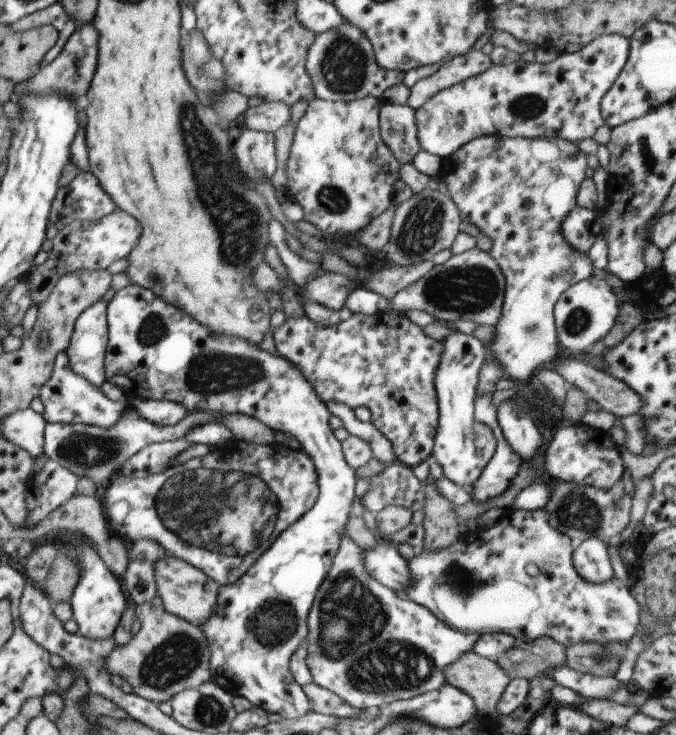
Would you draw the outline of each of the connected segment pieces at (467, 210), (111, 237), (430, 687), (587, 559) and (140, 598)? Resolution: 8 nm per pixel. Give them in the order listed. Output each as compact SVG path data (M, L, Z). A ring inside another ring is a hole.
M481 136L442 158L439 175L446 182L445 191L458 207L461 219L477 226L484 236L492 240L490 256L505 276L502 316L494 326L495 335L485 344L485 349L513 382L535 382L534 374L538 369L562 354L553 315L555 304L570 285L592 276L594 266L588 253L574 250L561 232L562 223L577 206L577 194L585 179L586 168L586 154L576 143L546 137L498 140L494 136Z
M116 210L114 214L103 216L100 220L74 221L64 226L52 240L53 248L48 252L48 258L44 264L32 266L30 272L23 276L23 281L30 288L32 305L39 307L62 276L82 269L104 270L116 260L126 258L136 246L140 232L142 232L140 224L122 210Z
M348 535L335 553L332 566L325 576L308 613L307 645L308 670L314 684L334 692L356 710L376 709L384 705L408 700L432 692L448 684L444 668L454 664L460 656L472 652L478 633L460 632L442 622L425 606L386 588L364 566L364 552Z
M598 537L584 540L572 553L576 572L590 584L606 584L614 577L607 544Z
M142 557L129 562L124 572L123 588L134 606L152 602L157 595L154 565L148 564Z

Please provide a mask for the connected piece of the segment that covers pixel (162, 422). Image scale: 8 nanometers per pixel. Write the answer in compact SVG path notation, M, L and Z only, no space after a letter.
M128 397L127 401L144 420L158 426L174 426L187 415L183 405L167 400L144 400Z

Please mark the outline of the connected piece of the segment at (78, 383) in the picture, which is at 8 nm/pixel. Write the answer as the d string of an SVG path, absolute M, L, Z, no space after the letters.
M65 351L54 356L48 379L42 385L40 394L42 404L44 404L44 412L41 415L47 423L78 423L110 428L120 420L120 416L126 410L126 402L110 400L98 386L94 386L86 378L74 374Z

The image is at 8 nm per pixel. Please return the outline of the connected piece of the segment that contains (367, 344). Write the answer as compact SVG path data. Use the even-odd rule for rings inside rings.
M390 309L372 316L353 313L346 322L341 322L336 324L336 326L320 326L320 324L312 322L306 315L298 316L298 318L288 318L280 328L273 330L273 338L277 352L290 360L306 376L306 380L310 380L310 384L312 384L312 388L317 392L317 395L320 396L320 400L323 400L325 403L332 402L332 400L334 402L342 402L342 404L346 404L346 406L350 406L352 409L358 408L358 406L368 408L371 412L371 423L390 441L392 448L394 448L394 454L396 454L396 458L400 463L413 467L423 461L431 460L435 434L439 425L439 406L434 376L436 376L436 368L438 368L438 364L442 360L442 350L444 350L442 341L426 336L422 331L422 327L414 324L405 313L394 312L394 310Z

